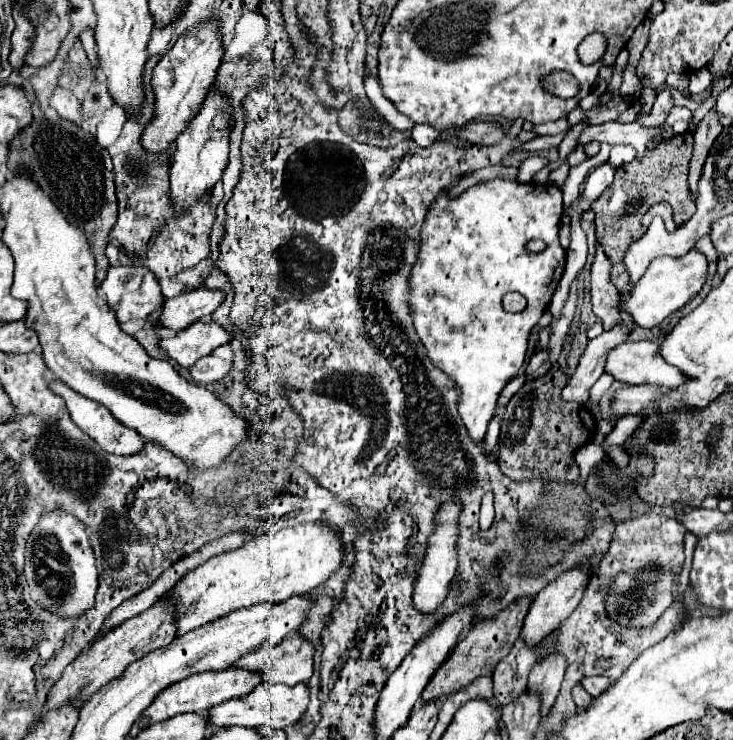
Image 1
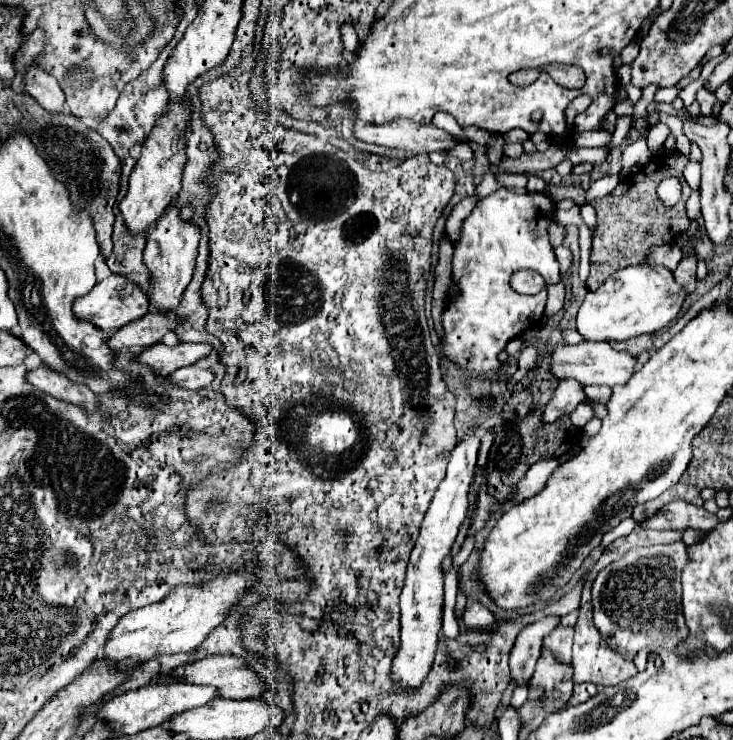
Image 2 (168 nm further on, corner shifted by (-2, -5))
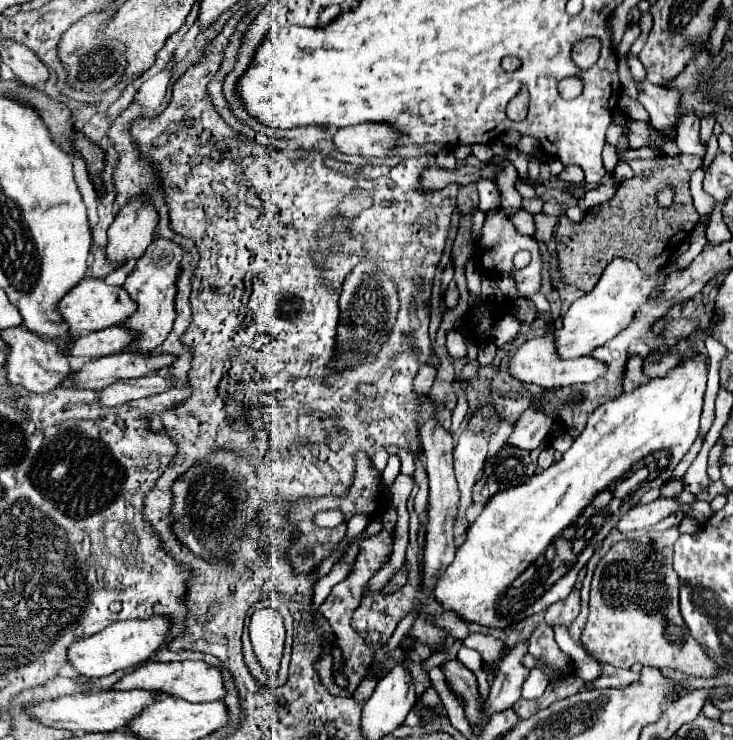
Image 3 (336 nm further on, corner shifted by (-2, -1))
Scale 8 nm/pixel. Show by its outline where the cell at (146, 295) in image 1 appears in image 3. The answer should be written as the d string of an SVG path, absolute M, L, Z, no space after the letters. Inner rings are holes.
M88 279L78 283L58 303L58 313L74 335L88 335L112 325L120 325L122 319L130 315L130 311L134 311L134 301L126 295L126 291L122 287L110 287L102 279Z

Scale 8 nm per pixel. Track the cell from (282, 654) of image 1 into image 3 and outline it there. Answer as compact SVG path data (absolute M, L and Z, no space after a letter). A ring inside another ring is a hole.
M178 661L178 663L154 663L140 665L132 673L124 675L112 689L116 691L130 691L130 689L144 689L150 693L166 693L170 697L180 697L192 703L202 701L220 701L224 697L222 675L216 667L210 667L204 661Z

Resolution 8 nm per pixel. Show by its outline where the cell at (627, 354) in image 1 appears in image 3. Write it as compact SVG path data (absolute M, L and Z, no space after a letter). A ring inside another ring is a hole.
M550 335L536 337L530 341L524 341L516 353L508 361L508 373L510 377L522 381L522 383L534 383L544 389L554 389L554 387L564 387L564 385L576 385L576 383L592 383L606 371L606 365L598 359L578 357L578 359L558 359L554 355L554 343L550 343Z

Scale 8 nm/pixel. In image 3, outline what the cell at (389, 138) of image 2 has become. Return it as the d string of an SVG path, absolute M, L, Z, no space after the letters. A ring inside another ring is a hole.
M366 123L358 127L346 127L334 133L334 147L338 153L346 155L362 155L384 157L396 147L398 131L390 131L390 127L382 127L382 123Z

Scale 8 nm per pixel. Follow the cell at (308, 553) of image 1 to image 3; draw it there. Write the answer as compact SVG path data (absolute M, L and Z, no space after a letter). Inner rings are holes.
M160 615L156 619L130 619L122 623L112 623L100 633L76 639L66 653L68 665L72 665L76 673L84 677L104 677L118 669L134 667L142 661L148 661L154 655L154 651L166 639L168 625L170 625L168 619L160 619Z

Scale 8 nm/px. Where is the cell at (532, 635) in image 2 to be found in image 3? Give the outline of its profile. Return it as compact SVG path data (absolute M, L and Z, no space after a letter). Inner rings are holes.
M518 643L510 655L506 655L506 659L502 659L500 667L498 667L498 675L492 681L488 699L484 699L482 709L484 713L490 717L498 711L510 709L518 699L520 699L520 691L522 685L528 677L528 669L522 667L522 655L526 655L526 643Z

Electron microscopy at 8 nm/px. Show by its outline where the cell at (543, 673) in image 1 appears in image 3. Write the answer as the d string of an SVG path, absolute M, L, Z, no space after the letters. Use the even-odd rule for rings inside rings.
M574 589L566 599L558 601L546 609L546 623L550 623L550 625L560 623L560 625L568 627L568 623L572 623L578 613L580 613L580 591Z

